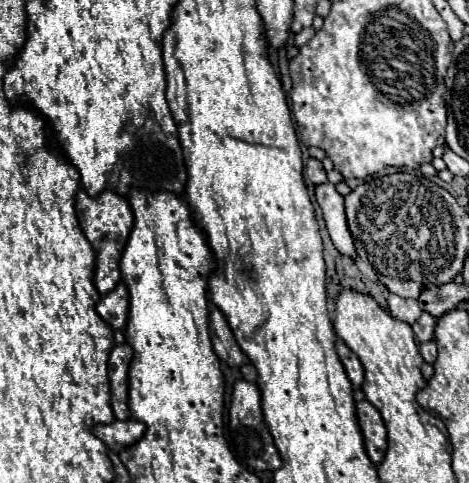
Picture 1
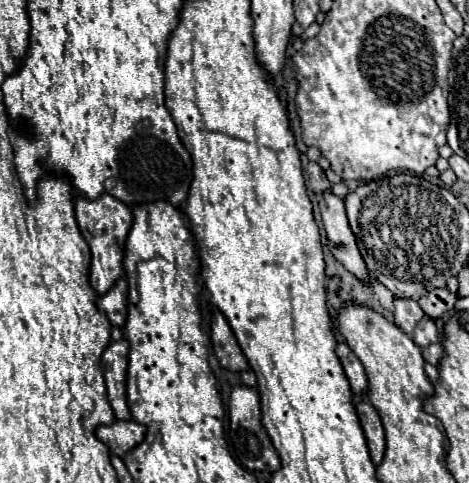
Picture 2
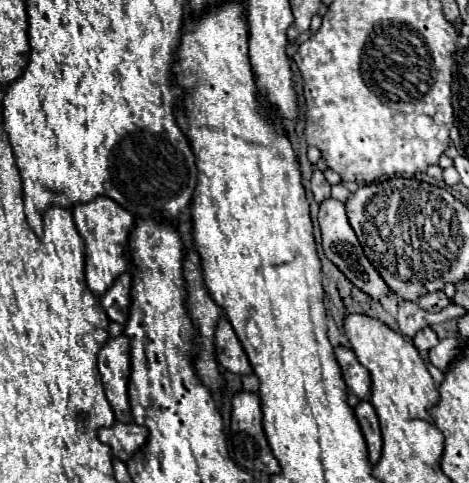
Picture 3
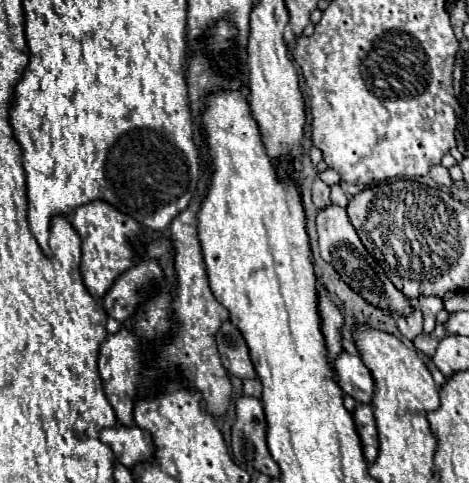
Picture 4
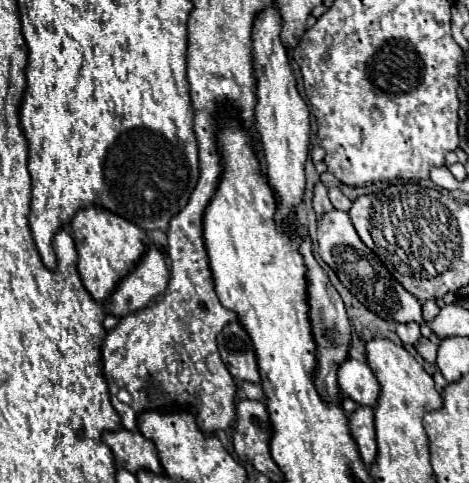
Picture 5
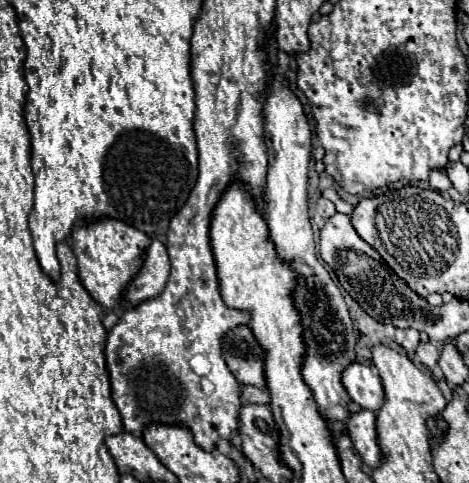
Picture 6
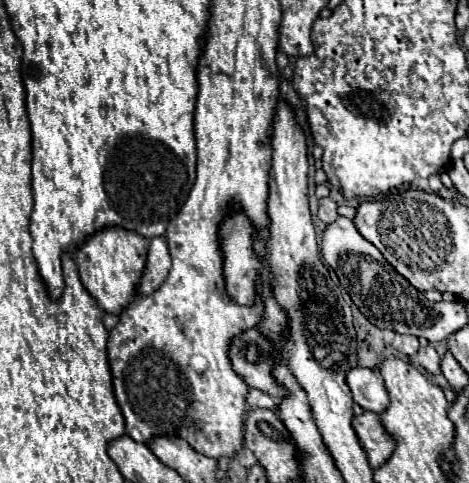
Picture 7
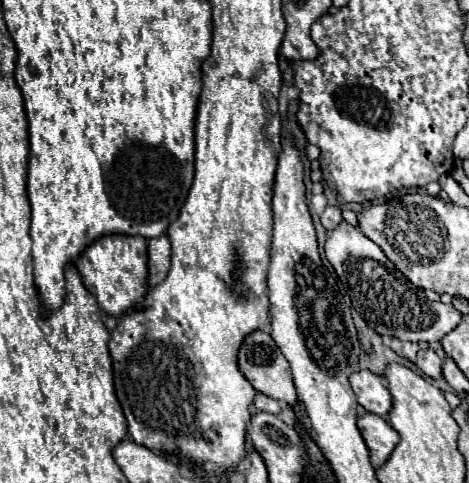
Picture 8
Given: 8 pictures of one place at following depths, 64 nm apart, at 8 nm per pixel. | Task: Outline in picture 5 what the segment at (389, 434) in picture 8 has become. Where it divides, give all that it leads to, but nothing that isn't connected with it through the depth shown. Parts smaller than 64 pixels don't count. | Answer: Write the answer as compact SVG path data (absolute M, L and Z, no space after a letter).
M360 406L350 418L348 418L350 434L358 446L360 458L366 466L372 466L378 454L376 448L376 432L374 432L374 410Z

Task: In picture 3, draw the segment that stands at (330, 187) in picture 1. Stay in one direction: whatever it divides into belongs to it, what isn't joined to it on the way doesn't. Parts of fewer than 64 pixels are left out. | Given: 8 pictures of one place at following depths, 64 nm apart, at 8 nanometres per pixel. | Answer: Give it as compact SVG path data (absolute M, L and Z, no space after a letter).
M328 198L320 204L320 214L318 214L318 224L320 224L320 232L322 232L322 248L324 248L324 256L336 264L344 276L356 286L360 288L366 296L370 296L372 300L380 300L382 296L390 296L392 290L388 288L388 284L382 280L382 276L376 272L376 268L370 264L370 260L366 258L356 234L352 232L352 226L348 224L346 218L346 208L342 202Z

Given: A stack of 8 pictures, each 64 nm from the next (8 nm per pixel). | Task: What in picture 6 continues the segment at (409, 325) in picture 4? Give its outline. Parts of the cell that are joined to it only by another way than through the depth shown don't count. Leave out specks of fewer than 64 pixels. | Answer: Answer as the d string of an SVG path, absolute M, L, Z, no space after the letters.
M406 328L406 330L396 330L396 342L406 350L406 352L414 352L416 346L418 346L418 340L420 340L420 334L412 328Z

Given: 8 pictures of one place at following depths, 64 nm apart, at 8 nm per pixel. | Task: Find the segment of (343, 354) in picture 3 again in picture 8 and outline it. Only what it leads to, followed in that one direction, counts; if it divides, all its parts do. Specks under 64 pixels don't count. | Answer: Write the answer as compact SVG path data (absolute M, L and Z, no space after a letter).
M360 370L350 376L350 384L360 406L386 418L386 414L392 410L392 396L382 376L372 374L370 370Z

